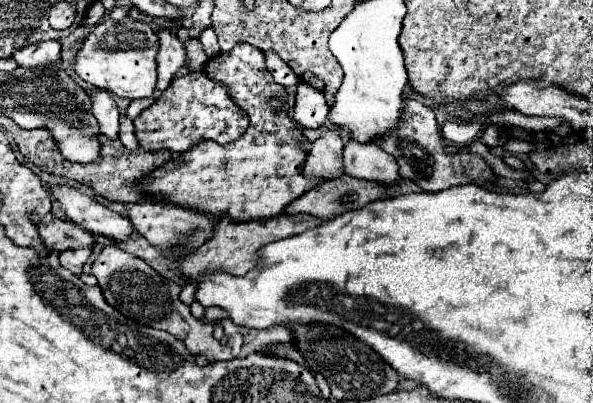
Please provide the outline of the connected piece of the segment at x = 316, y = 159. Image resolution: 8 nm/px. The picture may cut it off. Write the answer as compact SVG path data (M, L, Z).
M338 127L326 129L324 135L312 143L312 151L304 163L304 175L318 179L338 179L344 175L342 165L342 131Z

